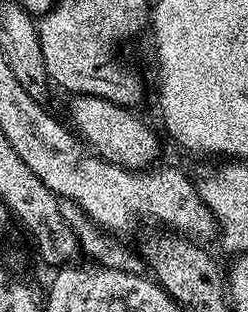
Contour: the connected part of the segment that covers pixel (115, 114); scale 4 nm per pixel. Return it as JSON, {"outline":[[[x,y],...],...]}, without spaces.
{"outline":[[[77,94],[67,100],[67,121],[93,154],[127,170],[141,171],[157,161],[155,158],[160,154],[160,142],[155,132],[129,107],[119,106],[93,94]]]}

